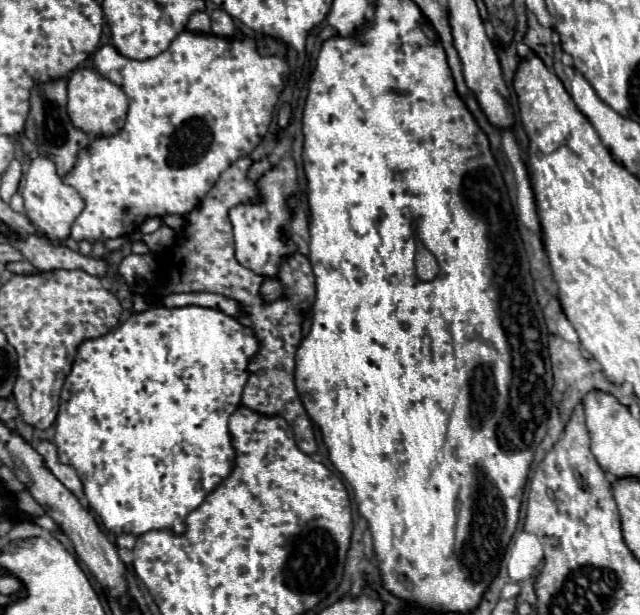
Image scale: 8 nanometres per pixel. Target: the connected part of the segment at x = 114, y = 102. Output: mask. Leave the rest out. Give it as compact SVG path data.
M80 68L70 74L68 80L68 116L76 128L92 136L112 136L118 134L126 122L128 98L120 86L112 84L96 70Z

